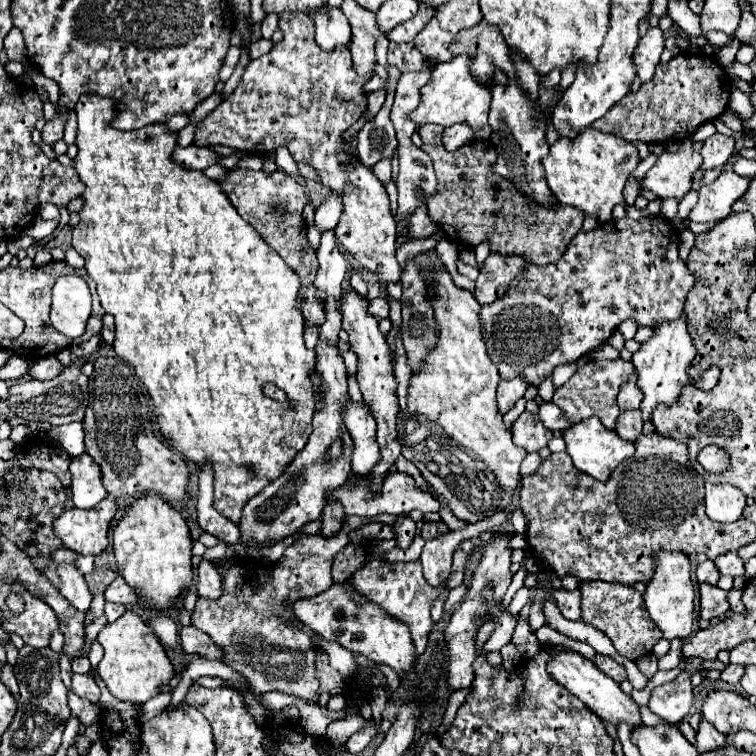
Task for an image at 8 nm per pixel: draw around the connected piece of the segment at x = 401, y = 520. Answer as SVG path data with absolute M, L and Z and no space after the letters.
M398 516L396 524L394 524L394 530L396 530L398 546L400 548L408 548L410 542L412 542L412 538L414 538L414 532L416 532L414 520L410 520L408 516Z

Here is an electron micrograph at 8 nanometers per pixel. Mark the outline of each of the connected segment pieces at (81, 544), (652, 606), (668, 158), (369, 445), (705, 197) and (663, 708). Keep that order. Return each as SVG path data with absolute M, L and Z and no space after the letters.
M104 498L92 510L70 508L56 518L54 532L64 548L76 554L102 554L108 546L108 528L118 512L114 498Z
M658 552L656 554L656 574L650 580L644 602L650 618L662 630L666 640L688 638L694 630L694 582L690 574L690 560L682 552Z
M692 140L678 146L678 152L662 152L658 162L642 178L642 188L654 192L658 198L682 200L692 184L694 172L700 168L702 156L692 150Z
M348 402L344 420L354 442L352 474L366 476L380 462L380 446L376 442L376 420L370 414L368 404L354 402Z
M728 170L722 172L712 184L702 186L698 192L698 204L690 212L692 222L716 222L726 218L732 212L732 204L748 188L746 176L738 176Z
M680 672L676 680L652 690L648 708L668 724L676 724L682 722L684 716L690 712L692 702L694 702L694 694L690 684L690 674Z

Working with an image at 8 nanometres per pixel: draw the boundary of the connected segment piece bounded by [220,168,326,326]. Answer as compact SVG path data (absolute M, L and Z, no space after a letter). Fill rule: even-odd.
M236 168L236 170L228 172L228 176L220 182L220 186L228 194L232 206L238 210L238 214L300 276L300 280L302 280L300 308L304 314L304 326L322 326L326 320L326 310L324 310L324 302L320 300L318 290L314 286L316 272L318 272L318 260L316 260L316 252L308 244L306 222L302 218L302 210L308 204L304 188L298 184L296 178L292 178L290 174L286 174L282 170L266 174L264 170L244 170L244 168Z

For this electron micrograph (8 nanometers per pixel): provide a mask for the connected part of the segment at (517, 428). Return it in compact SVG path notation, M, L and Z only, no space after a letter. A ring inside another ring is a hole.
M524 412L512 424L512 432L514 432L514 444L522 446L526 452L540 452L554 438L554 434L548 428L544 428L538 414L532 412Z

